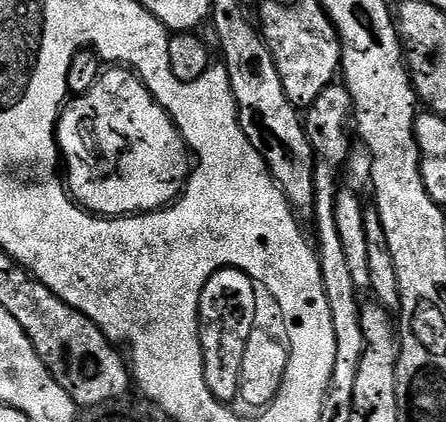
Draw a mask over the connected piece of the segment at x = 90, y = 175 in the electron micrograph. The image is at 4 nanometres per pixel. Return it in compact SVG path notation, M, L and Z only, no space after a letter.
M120 65L113 66L85 95L80 95L76 100L74 99L60 112L60 122L56 124L56 141L59 154L62 156L63 166L68 166L68 175L66 174L67 190L81 208L87 209L100 217L139 215L146 211L159 211L169 206L183 192L184 184L190 174L190 152L172 118L164 112L162 105L158 105L158 101L154 101L150 89L146 89L146 85L135 71L125 69Z

